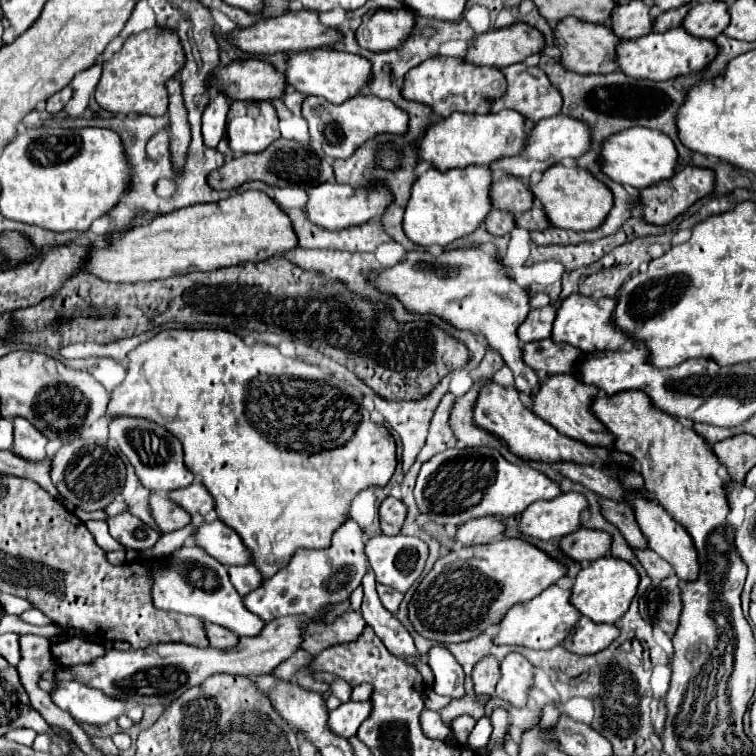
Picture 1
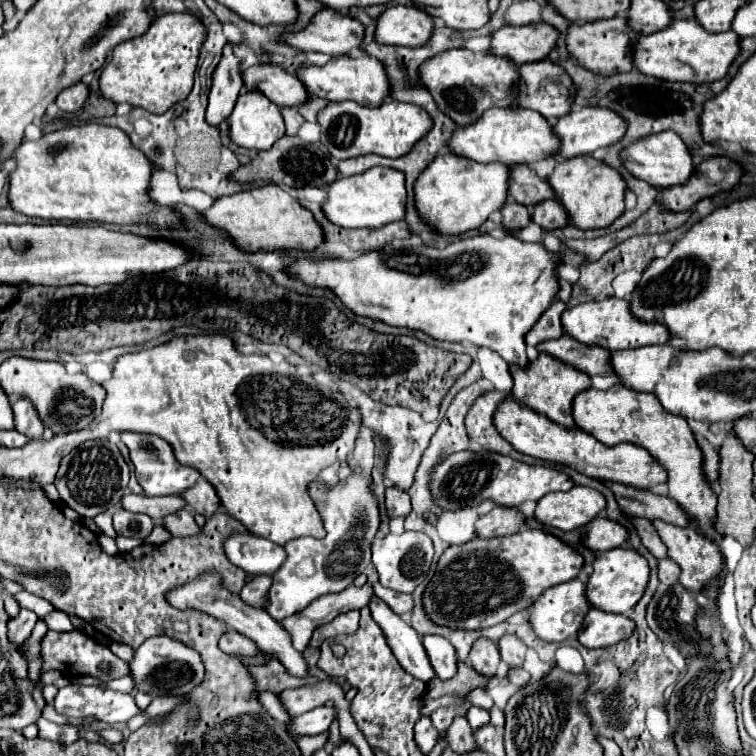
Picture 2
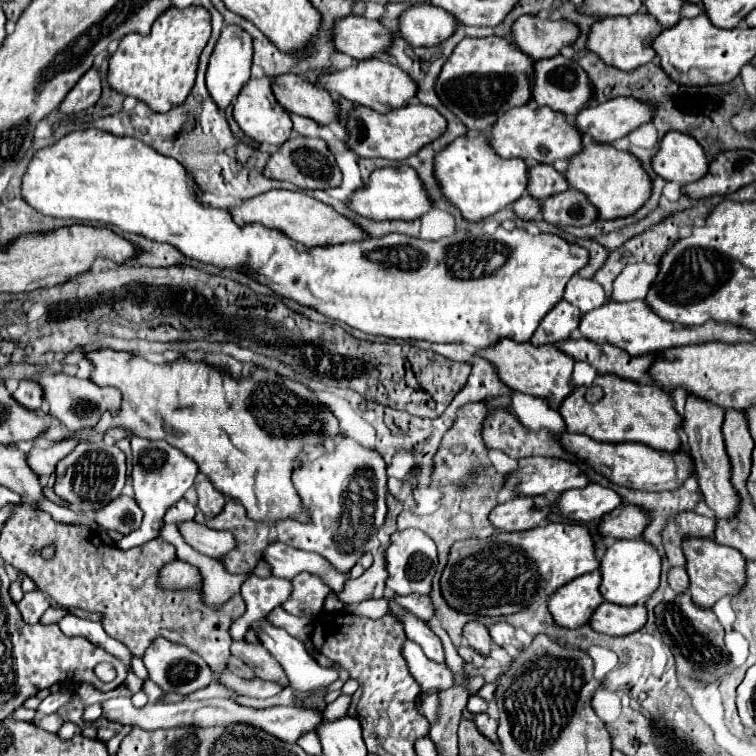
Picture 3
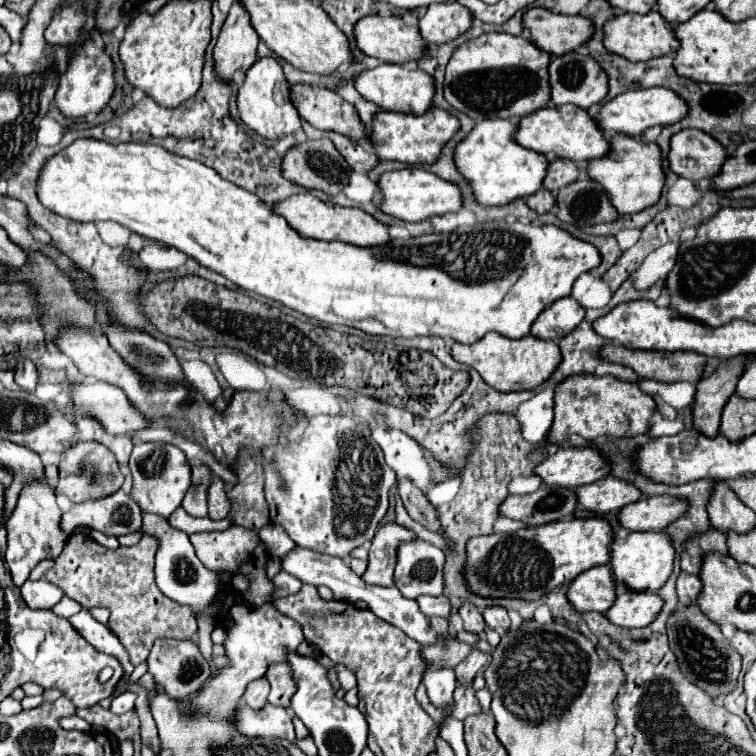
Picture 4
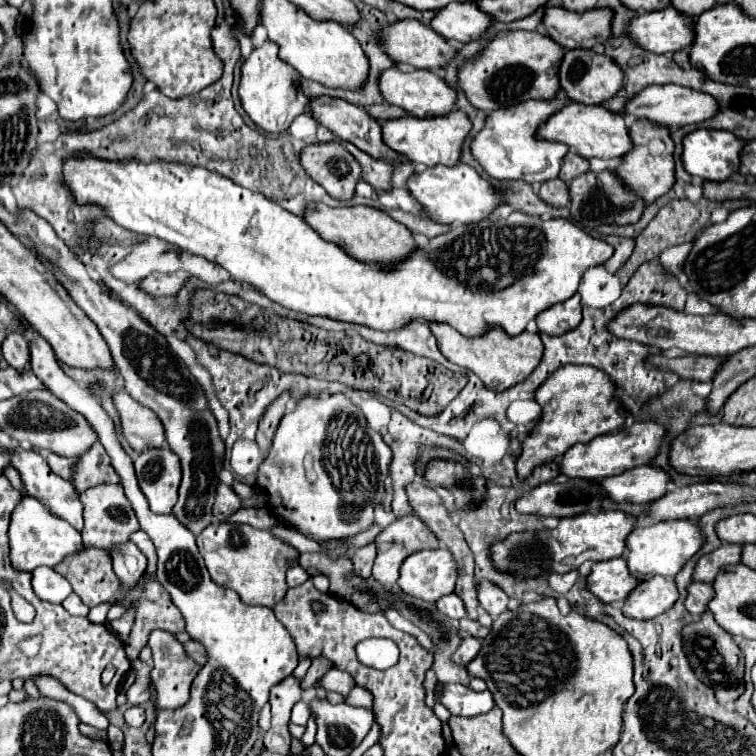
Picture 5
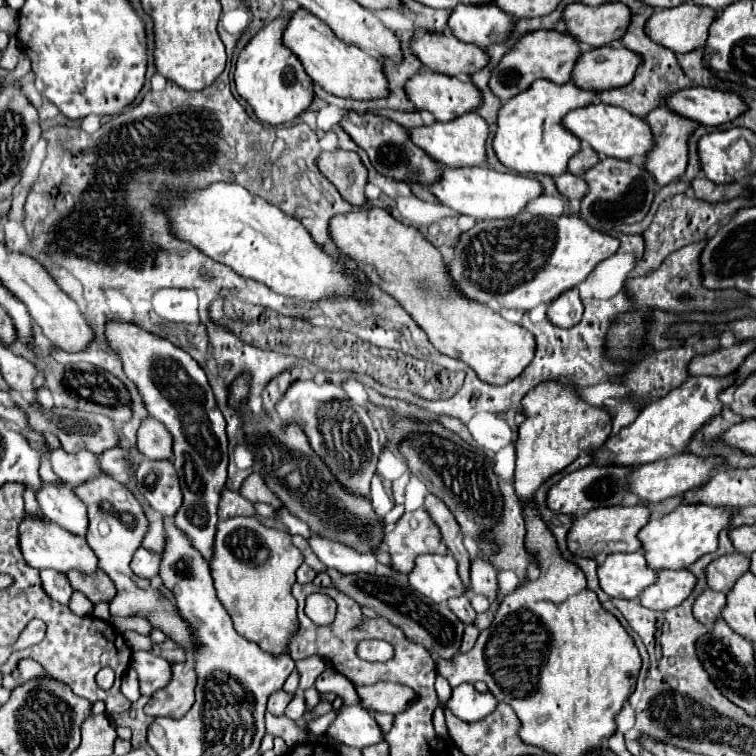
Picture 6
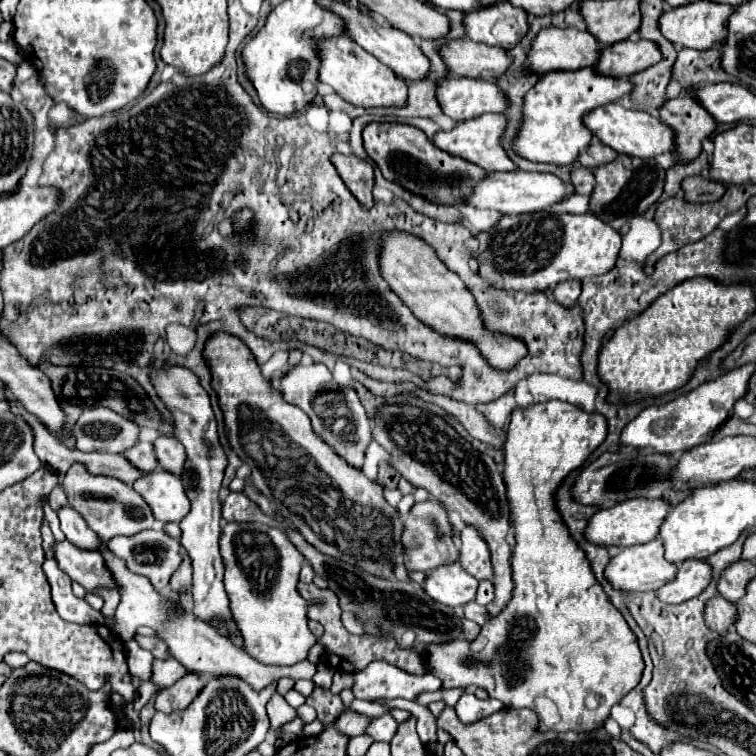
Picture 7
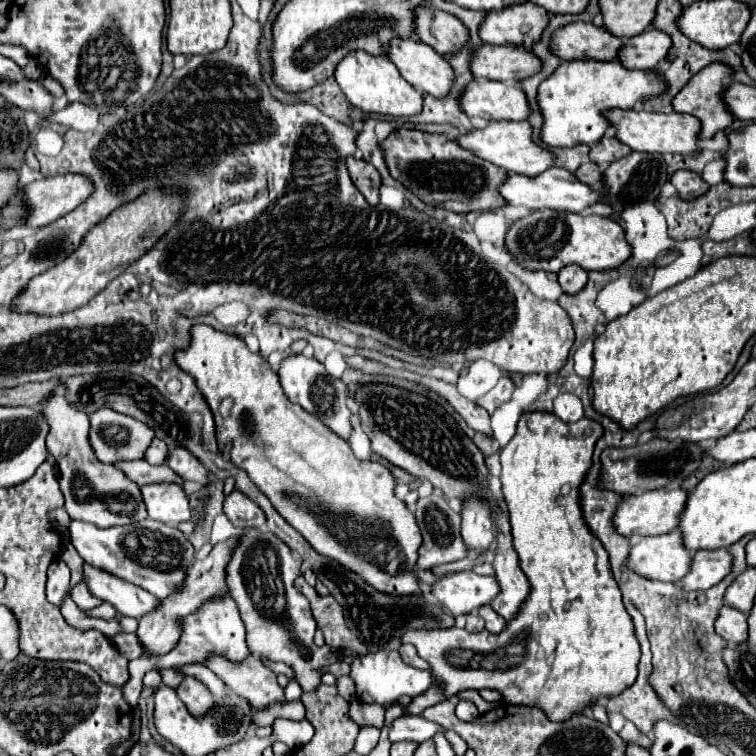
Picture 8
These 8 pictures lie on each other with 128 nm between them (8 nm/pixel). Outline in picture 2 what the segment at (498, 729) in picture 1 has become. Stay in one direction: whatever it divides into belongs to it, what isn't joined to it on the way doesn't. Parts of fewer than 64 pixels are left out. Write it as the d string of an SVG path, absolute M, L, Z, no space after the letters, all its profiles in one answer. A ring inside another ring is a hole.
M476 688L468 698L472 700L472 704L474 704L474 706L484 708L484 710L490 710L490 708L494 706L494 700L492 700L492 698L482 690L482 688Z

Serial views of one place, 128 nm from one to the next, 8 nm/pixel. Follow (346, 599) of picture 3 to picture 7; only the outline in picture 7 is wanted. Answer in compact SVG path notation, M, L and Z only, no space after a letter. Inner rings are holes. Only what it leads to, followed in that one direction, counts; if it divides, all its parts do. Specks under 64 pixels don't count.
M420 502L420 504L412 506L408 520L404 522L402 544L404 544L406 570L428 572L428 570L434 570L442 564L452 564L458 558L458 548L452 540L452 524L448 520L446 510L436 502Z

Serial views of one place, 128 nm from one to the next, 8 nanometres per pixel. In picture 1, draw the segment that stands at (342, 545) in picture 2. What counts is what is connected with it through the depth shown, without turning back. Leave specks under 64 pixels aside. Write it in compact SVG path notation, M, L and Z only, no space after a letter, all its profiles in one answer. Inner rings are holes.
M348 518L332 538L332 546L326 550L300 550L290 560L288 568L272 576L264 582L262 588L256 588L248 596L244 596L244 606L260 616L264 622L280 618L280 616L296 616L304 614L312 620L318 620L322 612L338 602L350 598L350 594L360 586L362 576L366 574L366 554L364 554L364 532L362 528Z

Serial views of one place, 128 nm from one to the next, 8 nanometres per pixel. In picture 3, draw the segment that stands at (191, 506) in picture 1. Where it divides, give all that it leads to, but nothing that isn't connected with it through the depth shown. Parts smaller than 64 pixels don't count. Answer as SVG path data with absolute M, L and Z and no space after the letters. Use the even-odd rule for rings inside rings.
M202 480L198 486L196 486L196 498L198 498L198 508L204 512L206 518L210 516L216 516L222 512L224 504L226 504L226 498L222 492L218 492L210 480Z

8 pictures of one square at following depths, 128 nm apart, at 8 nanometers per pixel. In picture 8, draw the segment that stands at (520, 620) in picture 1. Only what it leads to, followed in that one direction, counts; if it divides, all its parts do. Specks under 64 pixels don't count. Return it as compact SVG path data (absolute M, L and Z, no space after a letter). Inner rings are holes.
M672 530L662 536L648 536L636 542L624 566L636 576L660 582L680 582L688 572L692 552L682 546L680 532Z

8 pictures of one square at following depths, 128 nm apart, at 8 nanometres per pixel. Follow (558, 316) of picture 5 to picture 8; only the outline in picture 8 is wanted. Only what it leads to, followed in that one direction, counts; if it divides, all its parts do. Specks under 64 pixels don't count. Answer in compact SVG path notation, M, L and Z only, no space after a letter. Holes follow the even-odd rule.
M566 266L558 272L558 284L564 294L576 294L580 288L584 288L588 274L582 272L582 268L576 266Z

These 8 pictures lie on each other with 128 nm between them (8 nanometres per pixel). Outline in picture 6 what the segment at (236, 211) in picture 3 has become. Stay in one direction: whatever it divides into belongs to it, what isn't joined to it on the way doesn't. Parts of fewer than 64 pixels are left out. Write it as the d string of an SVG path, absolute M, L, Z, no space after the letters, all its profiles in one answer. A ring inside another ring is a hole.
M370 208L336 214L328 232L332 242L356 262L370 282L394 296L410 312L438 352L466 362L482 382L504 386L532 362L536 352L534 336L520 324L504 320L500 312L460 296L452 288L440 252L416 228L398 222L382 208Z

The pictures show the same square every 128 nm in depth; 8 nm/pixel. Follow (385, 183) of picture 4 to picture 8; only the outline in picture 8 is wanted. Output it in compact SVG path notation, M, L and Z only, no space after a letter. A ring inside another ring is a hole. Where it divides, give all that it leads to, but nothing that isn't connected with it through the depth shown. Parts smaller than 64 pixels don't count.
M552 166L538 176L508 174L506 180L500 184L498 192L508 206L524 206L524 208L530 208L530 210L550 208L550 210L558 210L558 212L582 212L584 208L592 206L594 202L604 200L604 196L606 196L604 188L592 190L590 186L582 184L572 172L568 172L564 168L558 168L558 166Z

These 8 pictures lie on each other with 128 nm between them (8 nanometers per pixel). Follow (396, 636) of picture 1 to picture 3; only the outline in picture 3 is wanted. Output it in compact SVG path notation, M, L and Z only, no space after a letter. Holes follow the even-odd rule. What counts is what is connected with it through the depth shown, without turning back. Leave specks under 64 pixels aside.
M408 638L404 642L402 656L406 660L406 666L408 666L410 674L420 684L422 690L430 690L430 688L446 690L454 684L450 668L446 664L436 664L430 658L426 658L422 648L416 642L408 640Z

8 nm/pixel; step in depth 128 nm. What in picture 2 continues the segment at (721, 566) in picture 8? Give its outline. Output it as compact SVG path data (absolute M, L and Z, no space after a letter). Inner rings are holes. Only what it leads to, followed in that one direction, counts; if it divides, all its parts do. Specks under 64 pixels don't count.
M592 608L578 632L578 642L584 648L606 648L626 640L634 632L634 622L620 614L606 614Z

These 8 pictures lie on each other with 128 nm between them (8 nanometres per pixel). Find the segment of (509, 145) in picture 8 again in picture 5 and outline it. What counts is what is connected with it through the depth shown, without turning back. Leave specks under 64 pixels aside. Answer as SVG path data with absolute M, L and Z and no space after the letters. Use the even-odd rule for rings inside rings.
M454 110L448 116L434 116L426 120L418 120L416 116L402 116L402 118L386 120L382 124L382 138L388 148L402 154L408 162L418 160L416 164L422 164L422 166L436 166L436 164L456 166L460 158L462 142L466 134L470 132L470 128L472 124L468 116L464 116L464 112L460 110Z

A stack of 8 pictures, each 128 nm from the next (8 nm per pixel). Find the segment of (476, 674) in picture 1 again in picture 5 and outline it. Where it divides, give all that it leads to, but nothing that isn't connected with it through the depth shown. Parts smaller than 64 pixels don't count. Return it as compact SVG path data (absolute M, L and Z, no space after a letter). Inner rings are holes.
M412 482L412 484L408 484L408 486L406 486L406 494L408 494L408 504L410 504L412 512L432 530L432 534L438 538L438 542L440 542L444 548L448 548L448 550L452 552L452 556L454 556L454 560L456 560L456 564L458 564L458 580L456 580L454 594L458 594L458 596L462 598L464 608L466 608L466 612L468 612L468 618L470 618L470 620L478 620L478 598L476 598L476 586L474 586L474 580L472 580L472 576L474 576L474 558L472 558L472 552L470 552L466 540L464 540L464 536L460 534L460 528L458 528L458 526L454 524L454 520L450 518L448 510L446 510L444 504L440 502L440 496L438 496L434 490L426 488L422 482Z

